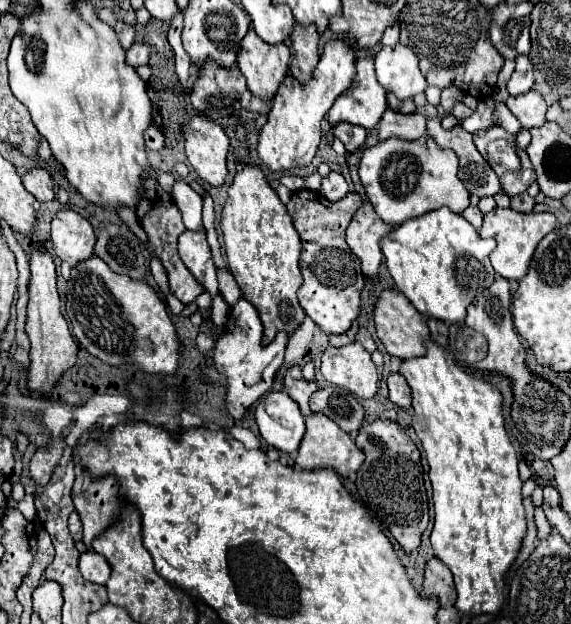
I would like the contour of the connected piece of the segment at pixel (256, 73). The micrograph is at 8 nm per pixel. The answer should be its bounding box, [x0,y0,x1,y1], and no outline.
[237,31,291,99]

